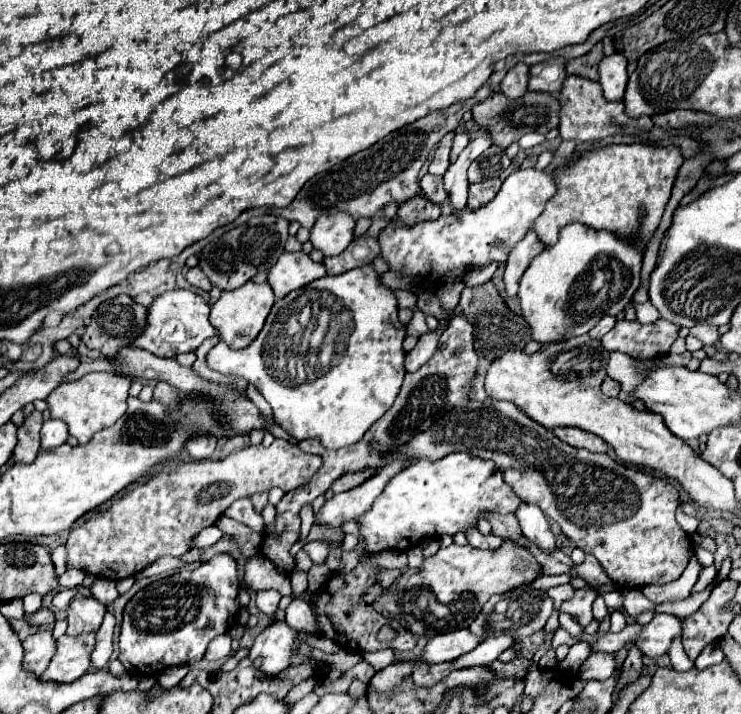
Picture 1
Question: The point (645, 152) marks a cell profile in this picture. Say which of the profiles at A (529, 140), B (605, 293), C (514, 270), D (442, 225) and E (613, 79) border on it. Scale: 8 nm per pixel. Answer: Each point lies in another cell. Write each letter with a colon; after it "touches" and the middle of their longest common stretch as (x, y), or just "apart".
A: apart
B: touches (596, 229)
C: touches (538, 237)
D: touches (547, 201)
E: apart

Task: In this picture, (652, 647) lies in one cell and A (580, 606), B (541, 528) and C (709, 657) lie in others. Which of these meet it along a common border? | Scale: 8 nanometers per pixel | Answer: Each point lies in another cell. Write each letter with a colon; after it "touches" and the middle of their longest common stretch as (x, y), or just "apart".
A: apart
B: apart
C: apart

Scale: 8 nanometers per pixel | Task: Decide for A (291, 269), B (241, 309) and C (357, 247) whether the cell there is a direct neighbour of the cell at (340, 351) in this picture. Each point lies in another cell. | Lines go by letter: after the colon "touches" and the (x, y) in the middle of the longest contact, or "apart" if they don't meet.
A: touches (300, 287)
B: touches (254, 336)
C: touches (349, 269)

